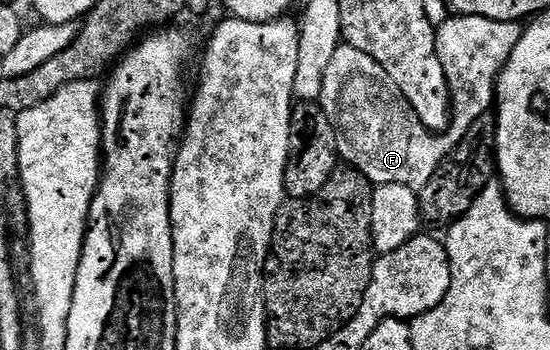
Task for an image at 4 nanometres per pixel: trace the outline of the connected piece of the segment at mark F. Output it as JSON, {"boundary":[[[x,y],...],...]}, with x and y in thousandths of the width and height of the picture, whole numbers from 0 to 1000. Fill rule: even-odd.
{"boundary":[[[818,46],[793,77],[795,157],[809,197],[820,271],[820,334],[816,360],[807,377],[773,369],[762,331],[755,331],[755,309],[747,309],[733,263],[725,263],[718,229],[711,229],[704,206],[696,206],[696,183],[667,160],[667,149],[653,149],[653,137],[622,126],[602,169],[602,183],[595,183],[591,197],[582,289],[607,351],[636,349],[642,360],[658,360],[664,369],[664,394],[615,391],[615,443],[625,460],[629,451],[635,460],[629,466],[660,500],[667,517],[678,523],[680,534],[733,526],[745,531],[749,543],[764,546],[765,534],[776,526],[776,514],[791,503],[802,466],[836,411],[842,389],[849,389],[849,366],[856,366],[856,354],[864,354],[871,331],[891,323],[904,263],[904,223],[913,194],[925,180],[925,163],[936,126],[944,126],[949,83],[947,63],[902,63],[871,46]]]}

